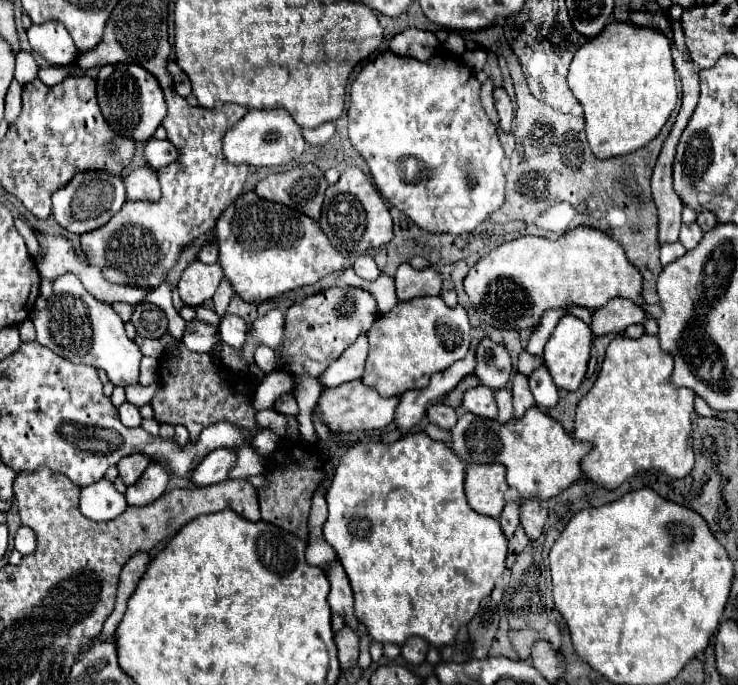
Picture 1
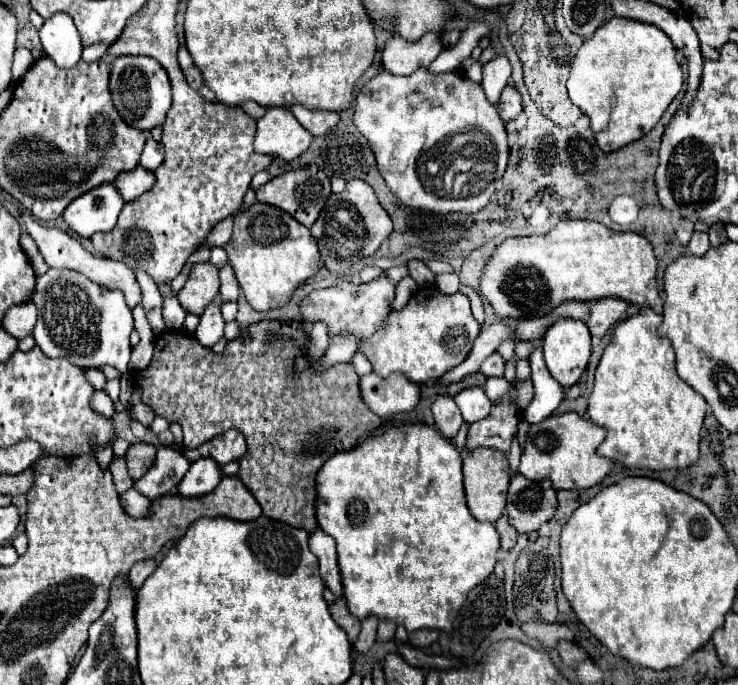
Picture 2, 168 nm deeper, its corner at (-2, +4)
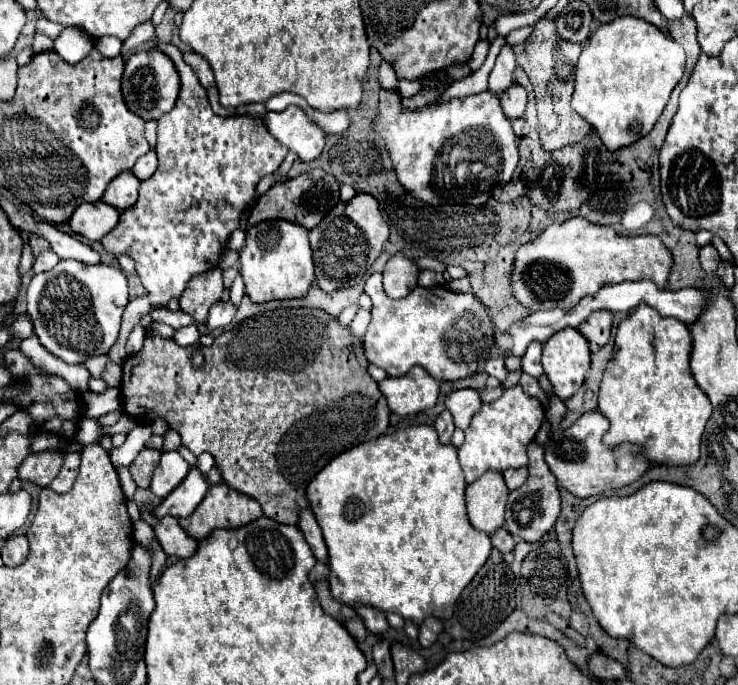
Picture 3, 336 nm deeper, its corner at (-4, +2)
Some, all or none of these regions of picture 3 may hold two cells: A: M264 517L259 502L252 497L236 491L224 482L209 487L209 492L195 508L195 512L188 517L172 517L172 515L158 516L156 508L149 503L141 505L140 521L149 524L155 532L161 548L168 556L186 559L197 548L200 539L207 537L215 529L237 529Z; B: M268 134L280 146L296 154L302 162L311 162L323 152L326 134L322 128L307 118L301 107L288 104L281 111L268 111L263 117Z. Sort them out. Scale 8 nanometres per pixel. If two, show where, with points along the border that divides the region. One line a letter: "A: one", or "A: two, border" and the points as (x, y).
A: two, border (178, 518), (178, 524), (197, 541)
B: one

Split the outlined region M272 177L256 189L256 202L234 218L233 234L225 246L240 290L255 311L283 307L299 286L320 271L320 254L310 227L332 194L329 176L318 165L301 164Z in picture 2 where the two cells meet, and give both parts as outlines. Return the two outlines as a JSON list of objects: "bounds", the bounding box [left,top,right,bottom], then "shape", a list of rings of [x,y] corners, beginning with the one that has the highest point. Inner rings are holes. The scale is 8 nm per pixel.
[{"bounds":[256,164,332,228],"shape":[[[301,164],[300,166],[301,169],[298,169],[299,166],[295,166],[286,173],[272,177],[269,182],[257,188],[256,202],[282,209],[294,217],[296,221],[310,228],[319,218],[327,199],[332,194],[332,183],[329,176],[318,165]]]},{"bounds":[225,202,321,311],"shape":[[[258,202],[234,218],[233,234],[225,249],[240,290],[255,311],[283,307],[299,286],[315,279],[321,267],[319,248],[310,228],[282,209]]]}]

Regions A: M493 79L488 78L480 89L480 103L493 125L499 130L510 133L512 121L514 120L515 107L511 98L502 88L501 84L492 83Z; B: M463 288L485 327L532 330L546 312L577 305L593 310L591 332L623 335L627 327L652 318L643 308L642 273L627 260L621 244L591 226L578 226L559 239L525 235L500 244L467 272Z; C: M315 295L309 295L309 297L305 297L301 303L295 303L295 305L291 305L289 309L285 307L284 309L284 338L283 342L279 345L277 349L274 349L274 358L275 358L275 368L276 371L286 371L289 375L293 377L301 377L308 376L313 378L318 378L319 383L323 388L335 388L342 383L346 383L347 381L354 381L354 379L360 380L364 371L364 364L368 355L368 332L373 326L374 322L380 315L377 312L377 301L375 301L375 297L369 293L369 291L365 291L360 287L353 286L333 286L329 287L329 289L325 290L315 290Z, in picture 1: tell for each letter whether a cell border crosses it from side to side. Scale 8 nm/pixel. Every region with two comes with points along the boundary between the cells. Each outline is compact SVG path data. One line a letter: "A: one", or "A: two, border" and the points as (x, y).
A: two, border (497, 85), (492, 92), (492, 99), (497, 113), (498, 125)
B: two, border (642, 305), (630, 298), (617, 296), (593, 311)
C: two, border (367, 332), (363, 332), (318, 378)

